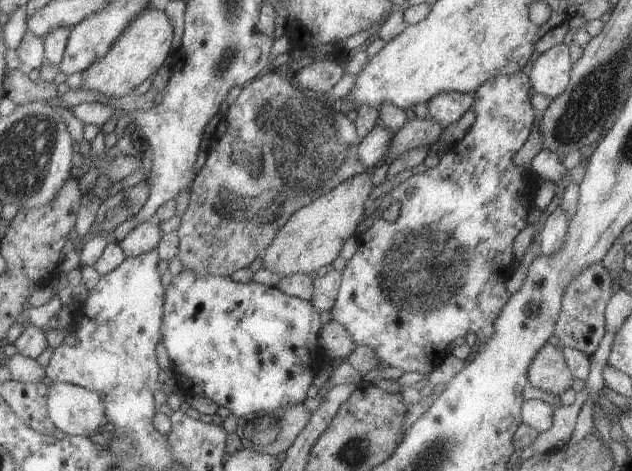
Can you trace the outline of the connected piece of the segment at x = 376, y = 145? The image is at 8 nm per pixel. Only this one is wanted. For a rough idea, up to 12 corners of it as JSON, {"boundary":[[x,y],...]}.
{"boundary":[[379,123],[359,141],[356,157],[373,169],[388,153],[393,131]]}

